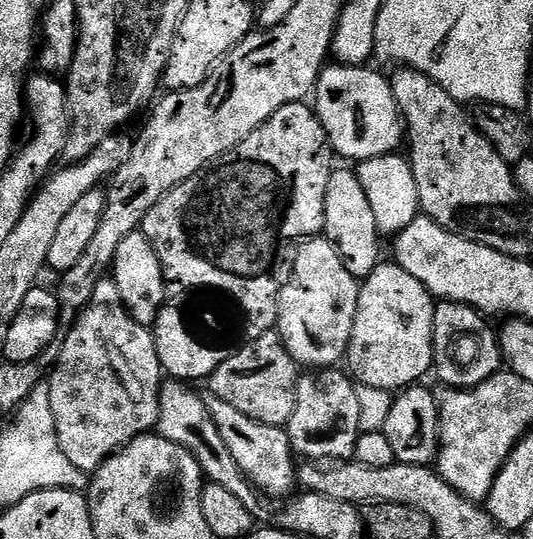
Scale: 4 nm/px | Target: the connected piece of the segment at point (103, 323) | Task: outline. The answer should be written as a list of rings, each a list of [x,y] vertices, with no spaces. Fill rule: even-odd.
[[[111,277],[100,278],[97,289],[93,289],[93,297],[89,301],[89,305],[81,312],[78,319],[75,320],[75,326],[62,336],[62,340],[61,357],[55,362],[55,367],[49,373],[49,405],[53,405],[55,436],[59,442],[61,453],[65,453],[65,457],[69,457],[69,461],[77,470],[84,473],[94,473],[120,447],[126,447],[138,435],[145,435],[156,430],[159,421],[159,388],[164,382],[165,372],[157,357],[154,334],[137,321],[133,321],[133,317],[125,309],[125,305],[121,301],[121,293],[117,293],[115,280]]]

